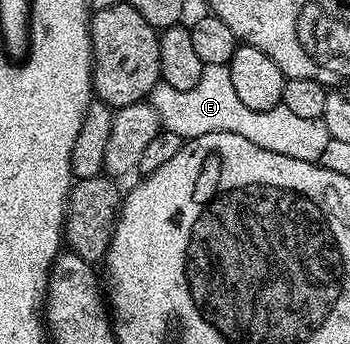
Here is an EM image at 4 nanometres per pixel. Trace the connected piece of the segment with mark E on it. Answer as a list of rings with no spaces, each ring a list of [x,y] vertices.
[[[207,65],[199,84],[191,87],[191,91],[175,91],[175,87],[158,83],[147,101],[160,115],[162,126],[183,139],[208,133],[234,133],[243,135],[243,139],[251,139],[255,147],[314,163],[320,162],[323,149],[330,139],[324,121],[302,119],[300,115],[287,111],[285,105],[279,104],[268,111],[251,111],[251,107],[241,102],[235,92],[228,65]]]

